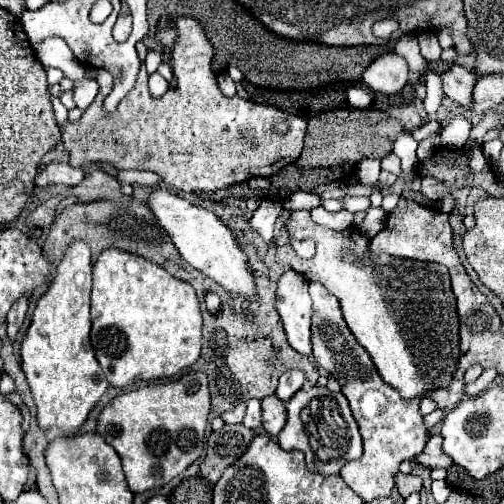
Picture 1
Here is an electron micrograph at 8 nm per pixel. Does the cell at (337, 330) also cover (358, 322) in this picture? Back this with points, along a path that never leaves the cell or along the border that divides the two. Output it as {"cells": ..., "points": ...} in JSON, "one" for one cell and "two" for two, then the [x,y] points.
{"cells":"two","points":[[329,291],[339,300],[343,318],[345,318],[349,330],[355,336],[356,341],[367,350],[372,360]]}

